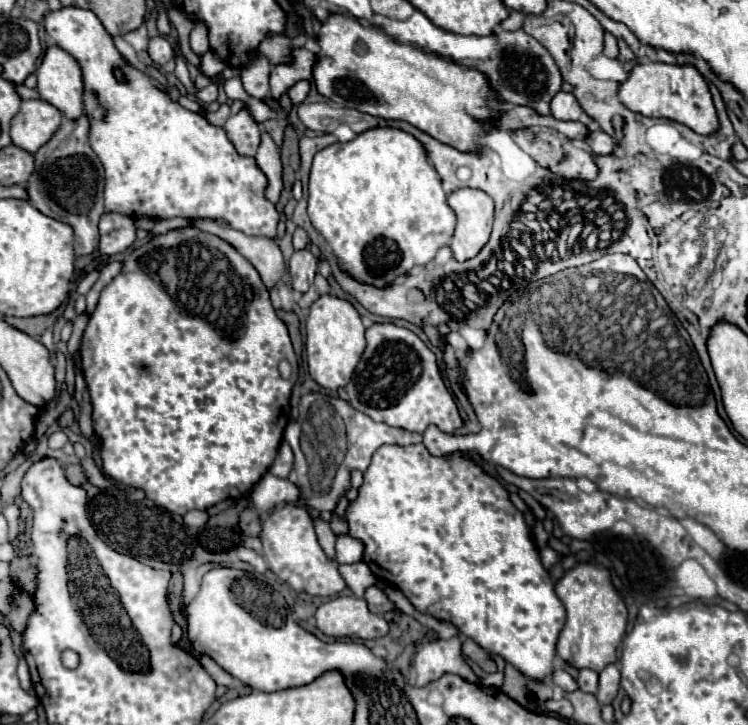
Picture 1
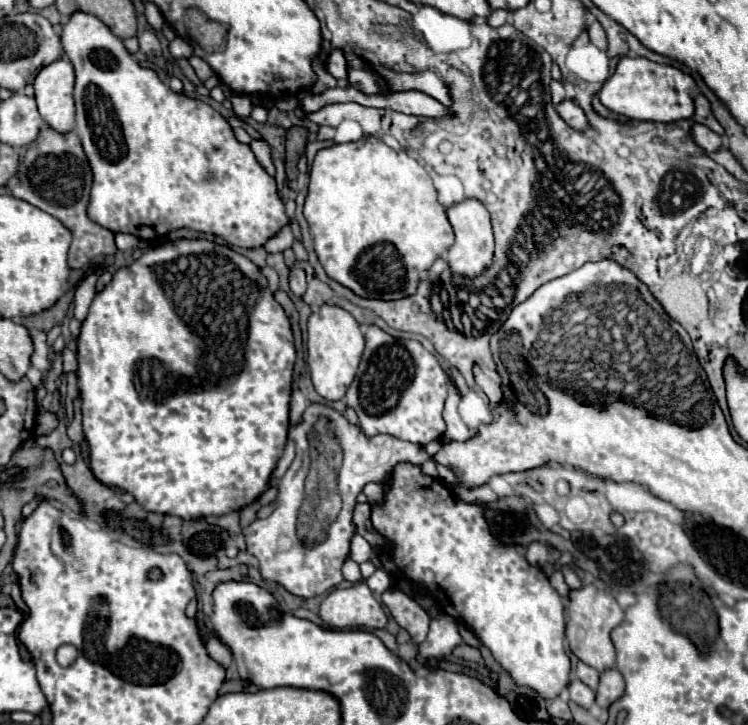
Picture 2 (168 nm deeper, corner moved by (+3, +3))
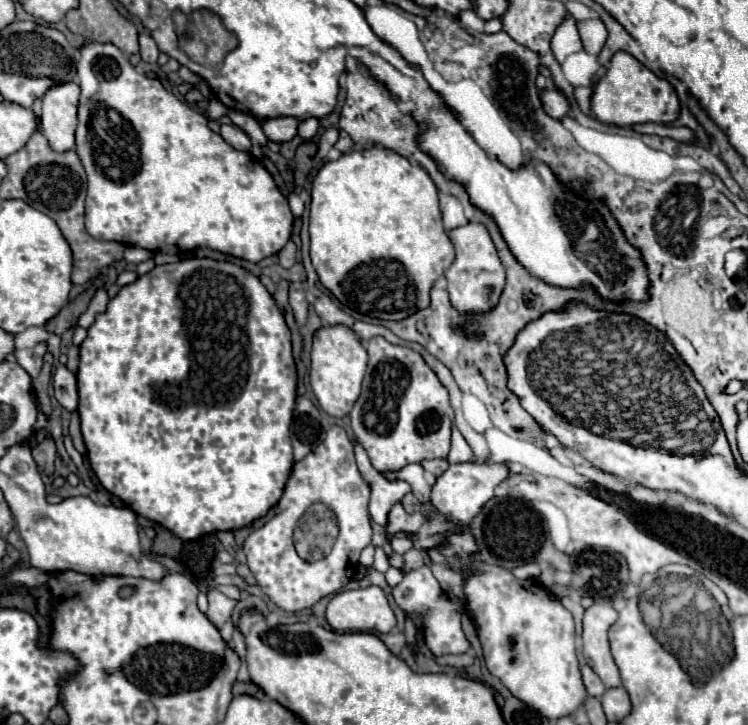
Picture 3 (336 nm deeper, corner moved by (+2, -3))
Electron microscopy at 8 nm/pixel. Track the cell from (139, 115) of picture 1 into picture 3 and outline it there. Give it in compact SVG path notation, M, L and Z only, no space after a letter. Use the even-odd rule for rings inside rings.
M86 44L80 48L80 62L78 62L78 80L80 80L80 108L78 108L78 130L76 130L76 154L82 160L82 166L88 174L88 194L86 194L86 232L94 236L96 240L116 240L122 244L140 246L152 252L166 252L166 254L178 254L178 252L190 252L196 248L210 248L218 250L222 254L230 254L236 258L244 258L248 262L260 262L266 256L278 254L278 250L290 240L292 234L292 222L294 216L288 208L288 200L280 194L276 188L272 176L266 172L266 168L248 152L232 150L220 138L220 134L212 132L208 128L208 120L194 112L188 104L180 102L174 94L166 92L160 80L150 80L144 74L138 74L134 66L126 60L126 56L114 46L114 44Z

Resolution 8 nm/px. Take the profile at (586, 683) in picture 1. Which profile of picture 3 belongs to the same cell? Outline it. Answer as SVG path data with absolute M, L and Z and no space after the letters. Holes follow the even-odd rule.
M584 664L584 666L582 666L582 678L584 678L584 686L586 686L586 690L588 690L588 694L590 694L590 696L600 698L600 696L604 694L606 686L602 684L602 680L596 676L596 672L594 672L588 664Z

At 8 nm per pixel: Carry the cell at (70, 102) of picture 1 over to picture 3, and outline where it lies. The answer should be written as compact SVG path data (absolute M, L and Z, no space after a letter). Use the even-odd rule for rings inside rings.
M74 82L54 86L42 98L42 134L56 152L74 150L78 98L80 86Z

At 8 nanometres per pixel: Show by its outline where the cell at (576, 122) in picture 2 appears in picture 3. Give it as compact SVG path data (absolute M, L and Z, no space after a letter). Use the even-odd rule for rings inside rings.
M540 90L540 100L542 100L542 106L544 106L546 114L550 114L556 120L566 116L568 110L570 110L564 94L558 92L558 90Z

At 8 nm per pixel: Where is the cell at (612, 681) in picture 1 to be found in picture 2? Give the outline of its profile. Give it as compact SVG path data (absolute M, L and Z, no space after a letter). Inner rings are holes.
M611 668L607 672L601 674L601 680L599 680L599 688L597 688L597 706L601 708L609 708L609 704L613 704L617 698L621 698L625 690L625 680L621 676L621 672L617 668Z

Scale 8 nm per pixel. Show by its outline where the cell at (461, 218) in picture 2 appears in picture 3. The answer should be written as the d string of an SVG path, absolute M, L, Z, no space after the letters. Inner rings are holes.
M468 222L466 226L460 226L450 232L450 240L456 248L456 260L446 270L448 280L448 294L450 304L458 310L458 314L486 314L492 310L504 290L504 266L496 254L496 248L490 240L488 230L480 222Z

